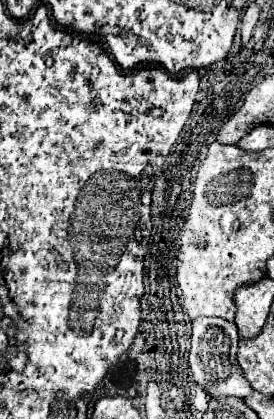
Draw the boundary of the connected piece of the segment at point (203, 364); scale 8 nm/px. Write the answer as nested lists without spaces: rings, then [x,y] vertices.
[[[200,316],[192,322],[192,336],[190,336],[192,380],[196,380],[196,384],[203,387],[204,392],[208,392],[208,396],[246,398],[252,392],[252,387],[236,361],[239,341],[238,328],[234,322],[228,322],[228,320],[222,320],[220,326],[222,328],[216,330],[216,322],[212,318],[204,318],[204,316]]]

